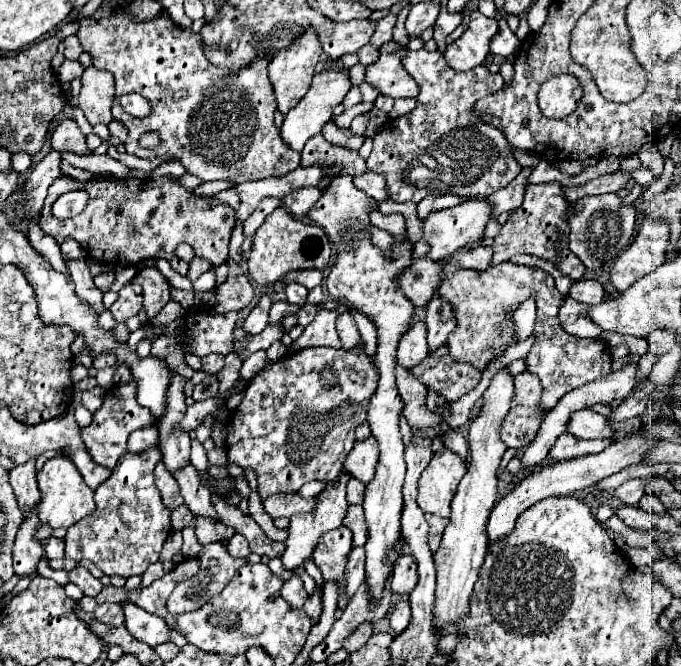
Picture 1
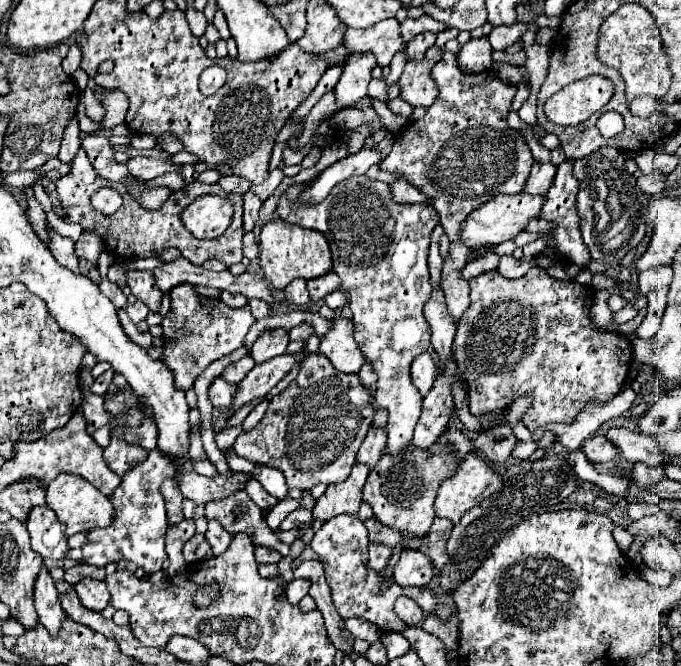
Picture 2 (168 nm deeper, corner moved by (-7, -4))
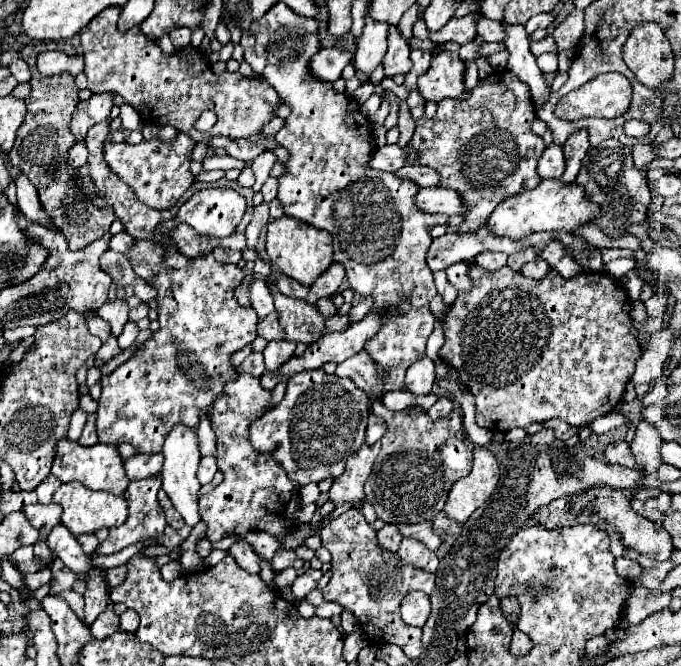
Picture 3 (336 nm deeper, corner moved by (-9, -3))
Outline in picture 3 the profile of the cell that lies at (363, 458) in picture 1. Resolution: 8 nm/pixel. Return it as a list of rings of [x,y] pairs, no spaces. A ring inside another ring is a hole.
[[[371,414],[369,416],[369,424],[367,424],[367,438],[365,438],[365,442],[367,444],[375,444],[375,442],[381,440],[383,434],[385,434],[385,422],[383,422],[383,418]]]

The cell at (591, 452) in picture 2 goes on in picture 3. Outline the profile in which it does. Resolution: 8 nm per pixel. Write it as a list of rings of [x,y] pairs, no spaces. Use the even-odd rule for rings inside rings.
[[[619,440],[619,442],[609,444],[607,450],[605,450],[605,460],[609,464],[621,464],[621,466],[637,468],[637,466],[633,466],[633,454],[631,454],[629,444],[625,440]]]

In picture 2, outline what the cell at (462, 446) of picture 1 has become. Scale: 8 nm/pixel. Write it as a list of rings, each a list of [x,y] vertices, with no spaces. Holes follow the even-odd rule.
[[[425,351],[423,355],[419,355],[413,365],[411,365],[411,379],[413,385],[419,389],[421,395],[427,395],[429,389],[433,387],[437,375],[437,363],[435,363],[435,353],[433,351]]]

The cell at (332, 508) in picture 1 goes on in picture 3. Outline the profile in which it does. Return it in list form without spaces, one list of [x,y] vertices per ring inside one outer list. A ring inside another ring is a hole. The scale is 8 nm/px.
[[[379,442],[373,446],[361,446],[353,458],[349,458],[349,466],[345,466],[345,474],[333,480],[329,490],[329,502],[335,508],[343,504],[357,504],[363,500],[363,484],[371,474],[371,466],[379,454]]]

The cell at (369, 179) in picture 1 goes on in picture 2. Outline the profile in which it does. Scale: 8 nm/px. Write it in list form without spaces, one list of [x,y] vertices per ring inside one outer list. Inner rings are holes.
[[[399,179],[391,185],[393,189],[393,199],[397,203],[429,203],[429,199],[411,183],[407,183],[405,179]]]

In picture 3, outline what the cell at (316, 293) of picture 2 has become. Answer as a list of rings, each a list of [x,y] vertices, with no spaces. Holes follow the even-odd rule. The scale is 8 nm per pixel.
[[[331,264],[329,270],[327,270],[325,274],[321,274],[321,276],[311,284],[307,300],[309,300],[311,304],[315,304],[315,302],[321,300],[321,298],[329,298],[329,296],[337,294],[343,278],[345,278],[343,266],[341,266],[341,264]]]

